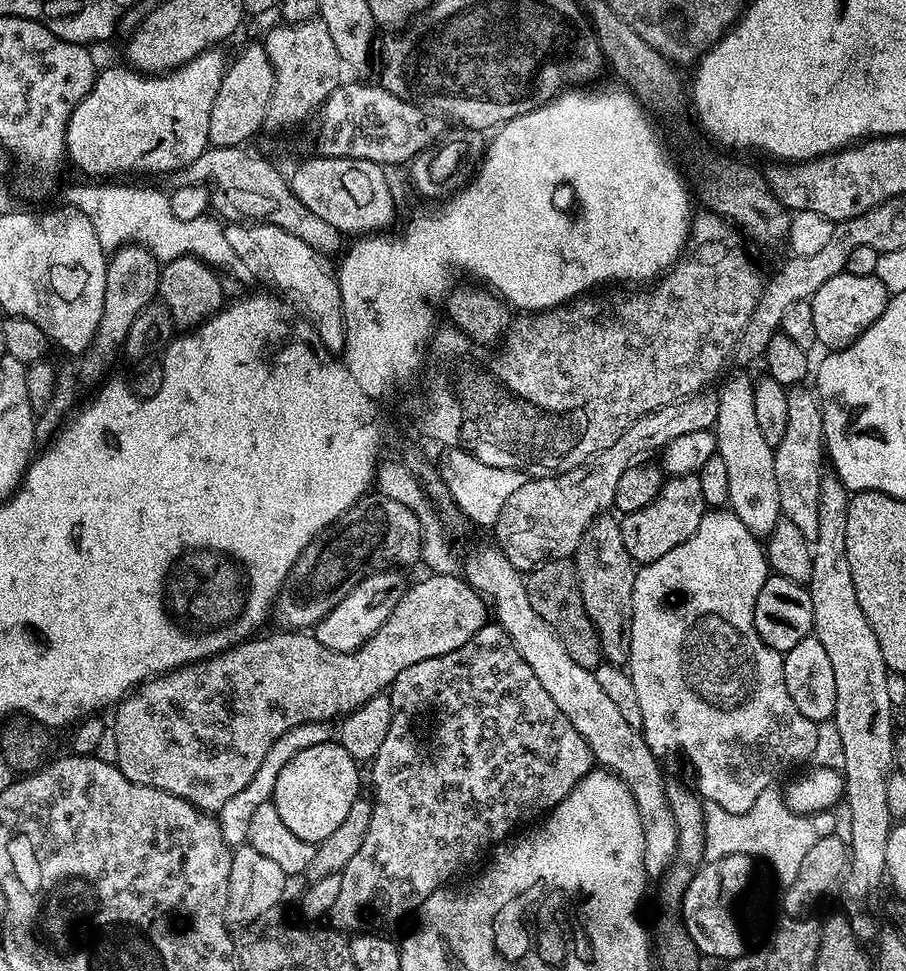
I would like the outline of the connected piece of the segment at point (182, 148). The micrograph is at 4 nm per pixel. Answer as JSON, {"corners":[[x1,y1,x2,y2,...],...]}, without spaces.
{"corners":[[209,50,172,72,145,74,131,66,108,68,99,73,91,90,78,102,66,130,67,159,73,160,90,178,124,178,127,172,171,174,194,162,210,145,210,114,226,71,220,50]]}

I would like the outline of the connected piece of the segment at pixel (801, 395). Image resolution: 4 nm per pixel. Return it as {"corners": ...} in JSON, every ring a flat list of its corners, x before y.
{"corners":[[808,386,789,387,787,415,786,435,774,450,774,474,778,478,780,511,783,519,794,522,794,526,798,526,798,530,802,530,802,534,811,542,818,538,820,483,826,474,826,449,819,395]]}

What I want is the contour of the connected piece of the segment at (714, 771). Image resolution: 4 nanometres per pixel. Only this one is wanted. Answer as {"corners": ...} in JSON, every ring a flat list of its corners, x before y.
{"corners":[[730,510,705,511,702,522,698,522,698,530,682,542,682,546,674,546,670,554,662,554,649,564,641,564,636,569,634,578,634,598,632,599,632,626,628,630,628,655,626,671,634,682,634,690,638,693,638,704,642,706,642,731,646,746,658,758,665,758,671,752,685,752,688,764,696,775,694,788,709,805,726,810,730,814,746,814,754,802,758,802,758,794,762,790,773,787,783,772,791,770,795,764,809,763,814,754,814,746,818,746,817,721,806,718,794,706,790,694,786,690,786,674,784,673,784,657,775,652,762,638,754,622,754,602,758,602,758,590,767,582,770,575,770,565,766,548,749,528,744,525]]}

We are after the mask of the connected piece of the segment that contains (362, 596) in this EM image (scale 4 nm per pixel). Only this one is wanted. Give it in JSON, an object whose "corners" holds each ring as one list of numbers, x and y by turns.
{"corners":[[385,570,365,576,338,606,334,606,334,610,330,610,330,614,326,614,326,618,322,618,314,626,316,640,322,642,326,650,335,652,358,650,379,630,382,622,390,618,394,606,398,606,402,594,408,591,410,580,404,575,405,573,400,570]]}

